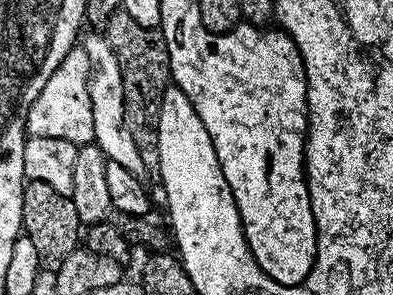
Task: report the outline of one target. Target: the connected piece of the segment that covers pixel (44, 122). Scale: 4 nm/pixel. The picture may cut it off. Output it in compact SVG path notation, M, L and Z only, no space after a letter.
M81 46L71 48L61 66L53 72L45 89L38 95L27 112L27 132L30 137L65 138L76 146L94 141L93 110L89 80L91 64Z

